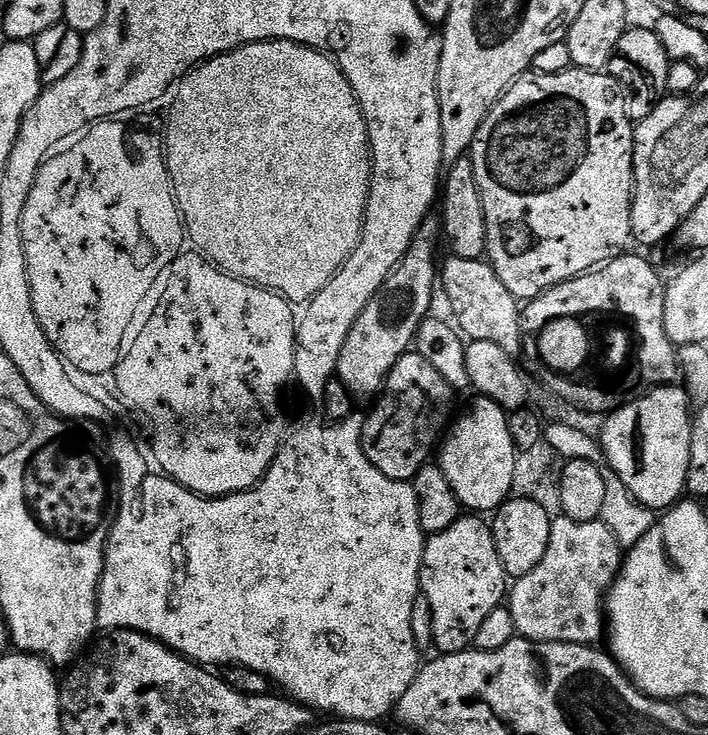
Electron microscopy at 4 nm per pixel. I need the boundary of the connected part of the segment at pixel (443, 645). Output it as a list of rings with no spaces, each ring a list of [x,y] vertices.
[[[476,514],[461,515],[460,519],[454,522],[454,526],[450,526],[450,530],[442,530],[437,536],[428,536],[424,546],[420,567],[420,590],[430,602],[434,618],[434,648],[440,654],[469,651],[490,610],[501,607],[506,600],[506,589],[510,580],[504,575],[502,558],[498,558],[491,527],[480,520],[483,519]]]

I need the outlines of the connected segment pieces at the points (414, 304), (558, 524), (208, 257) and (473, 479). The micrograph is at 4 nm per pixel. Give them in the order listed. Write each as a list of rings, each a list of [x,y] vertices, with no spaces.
[[[435,218],[425,220],[410,242],[410,250],[406,250],[395,270],[389,272],[384,285],[374,294],[374,298],[370,298],[354,322],[350,334],[346,336],[345,346],[338,356],[335,375],[357,401],[372,402],[383,393],[388,375],[415,345],[422,322],[429,319],[432,299],[438,296],[436,243],[441,243],[441,240],[441,221]]]
[[[560,514],[553,519],[550,546],[546,558],[510,588],[510,607],[514,614],[514,626],[523,639],[536,642],[570,642],[571,644],[599,645],[606,636],[606,601],[620,575],[622,549],[614,534],[601,519],[590,522],[574,522]]]
[[[263,40],[257,44],[247,44],[235,55],[221,51],[208,59],[203,70],[194,70],[192,78],[184,84],[183,91],[171,97],[167,122],[171,125],[171,133],[166,138],[166,148],[170,152],[166,162],[172,163],[172,173],[168,176],[176,176],[176,192],[180,192],[180,204],[184,204],[184,212],[176,212],[180,244],[175,244],[170,250],[174,259],[178,259],[178,254],[182,258],[184,252],[184,258],[202,258],[209,264],[228,268],[228,271],[236,272],[237,275],[280,288],[294,300],[316,297],[358,246],[372,185],[372,147],[368,141],[366,118],[339,64],[315,48],[307,48],[289,40]]]
[[[480,398],[480,401],[465,416],[459,416],[455,417],[454,423],[447,429],[446,435],[439,445],[438,467],[442,470],[442,474],[446,474],[446,482],[450,482],[454,494],[459,498],[465,509],[476,514],[495,513],[500,505],[513,495],[514,486],[512,490],[512,483],[518,480],[518,472],[516,476],[518,453],[510,438],[509,413],[501,408],[495,400]]]

